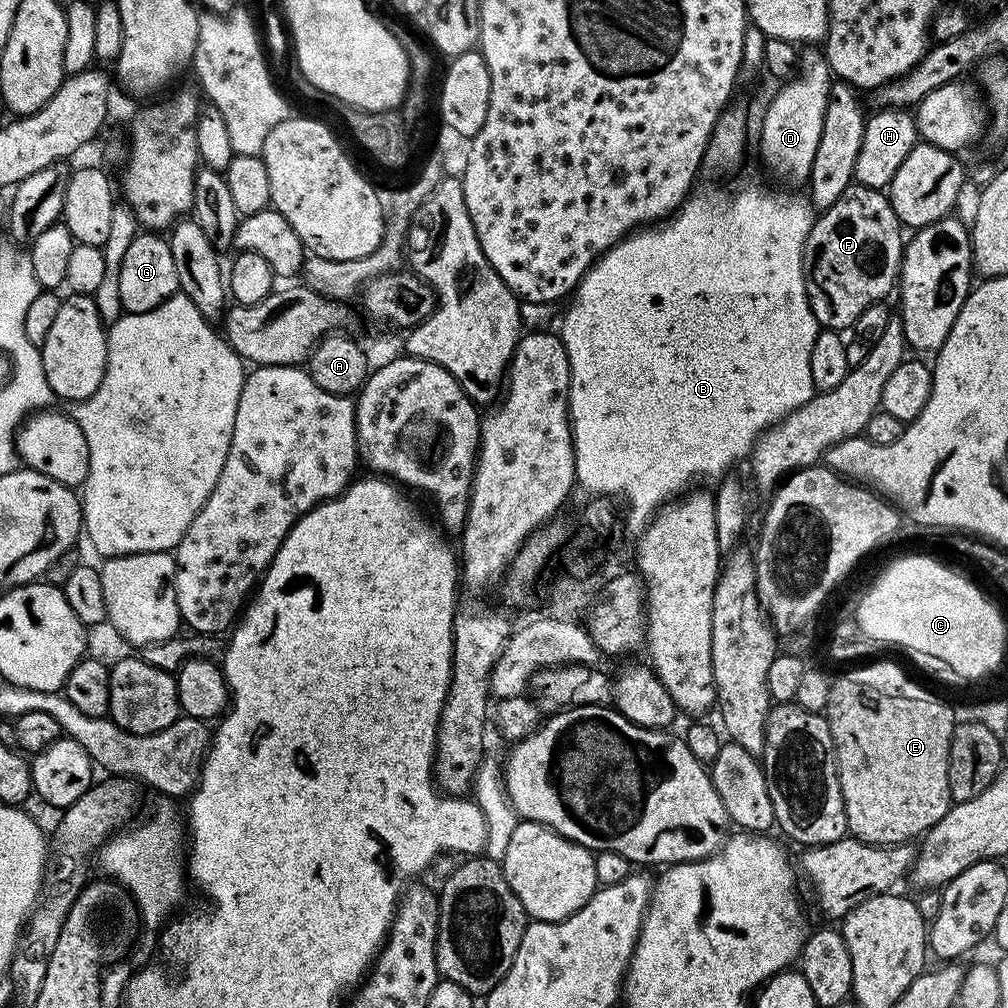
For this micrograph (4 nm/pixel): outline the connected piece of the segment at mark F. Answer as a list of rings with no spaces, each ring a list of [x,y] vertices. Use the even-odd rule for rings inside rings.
[[[852,183],[846,190],[842,190],[838,202],[834,202],[834,206],[830,206],[826,211],[819,213],[813,219],[812,228],[808,231],[808,237],[804,243],[804,285],[806,286],[806,294],[808,295],[808,304],[812,308],[812,313],[816,319],[817,325],[824,330],[845,330],[851,329],[855,325],[858,314],[862,314],[862,310],[866,310],[866,306],[878,304],[887,301],[888,295],[893,295],[894,289],[898,284],[900,274],[900,257],[904,250],[905,241],[900,240],[900,232],[902,233],[902,225],[896,212],[892,209],[892,201],[888,198],[887,191],[879,188],[871,188],[870,186],[862,186],[858,183]]]

